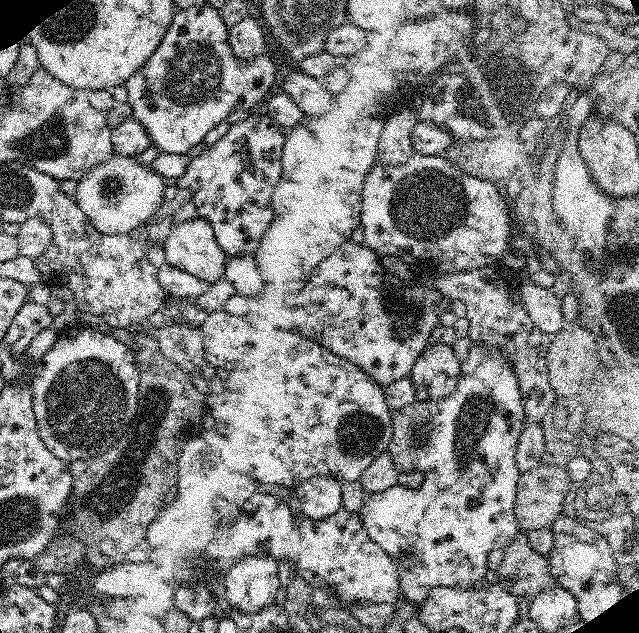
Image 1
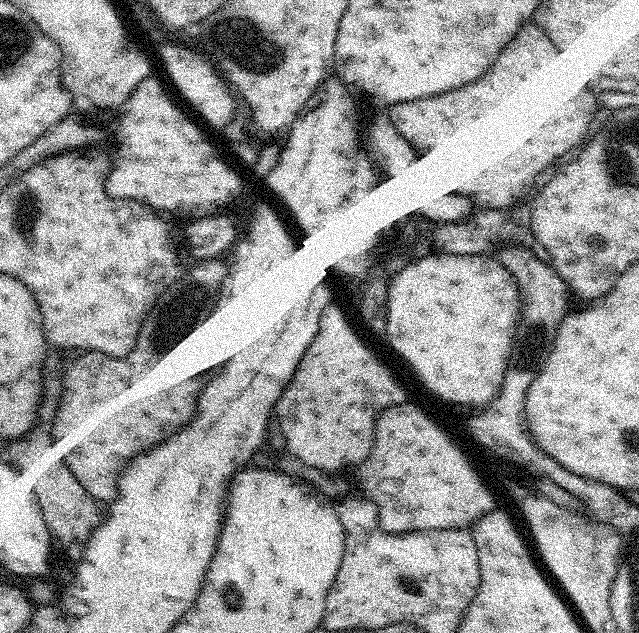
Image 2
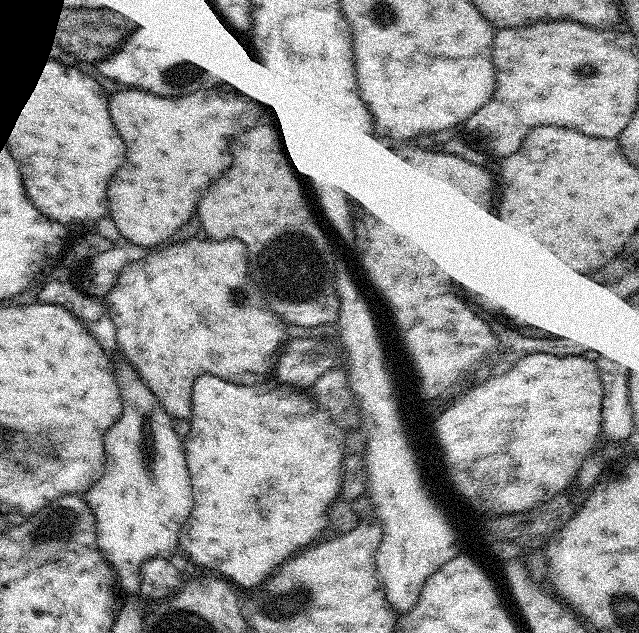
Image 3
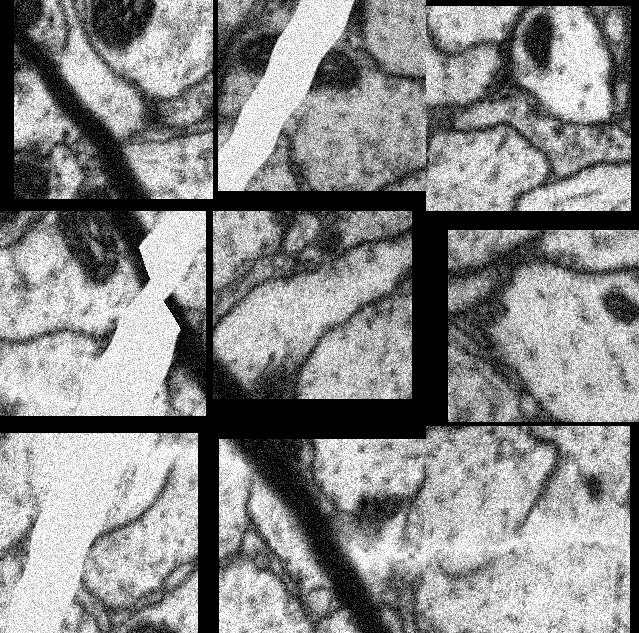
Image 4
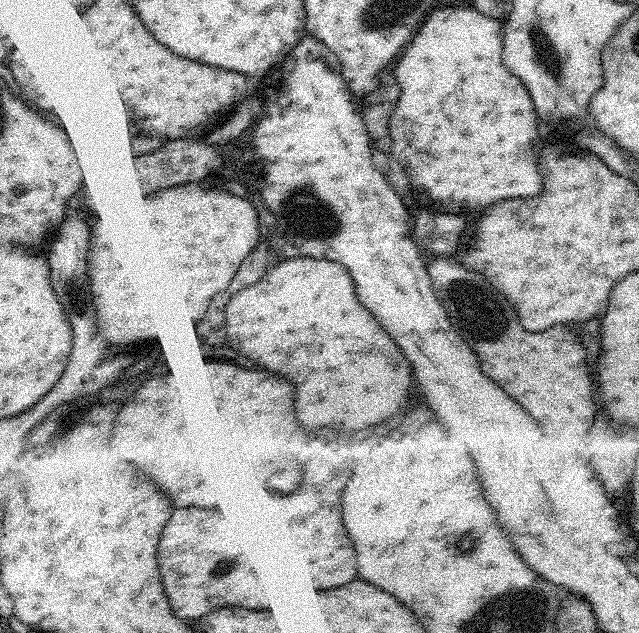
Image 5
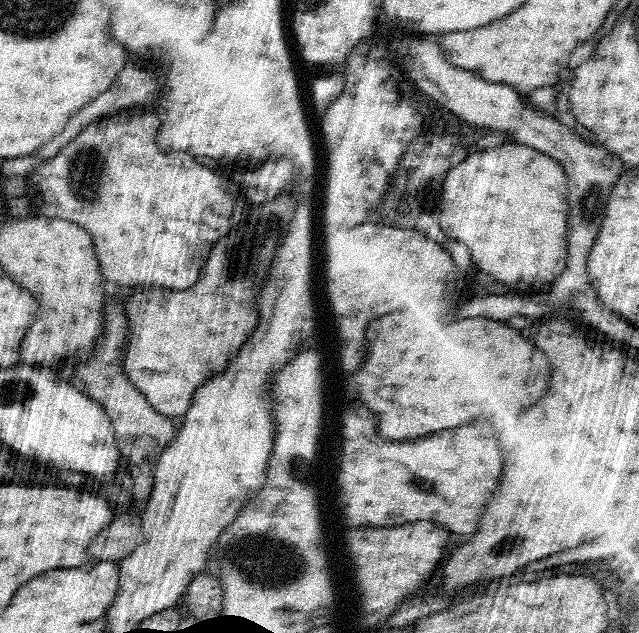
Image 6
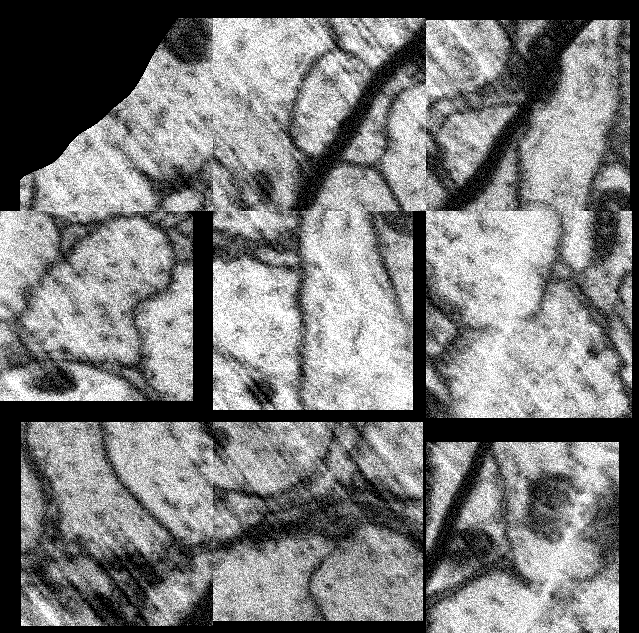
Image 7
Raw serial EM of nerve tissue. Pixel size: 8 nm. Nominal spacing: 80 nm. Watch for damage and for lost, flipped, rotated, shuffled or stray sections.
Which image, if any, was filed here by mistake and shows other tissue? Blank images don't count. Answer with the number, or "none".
1

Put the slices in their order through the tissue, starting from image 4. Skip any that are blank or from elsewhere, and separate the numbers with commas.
4, 6, 2, 5, 7, 3

